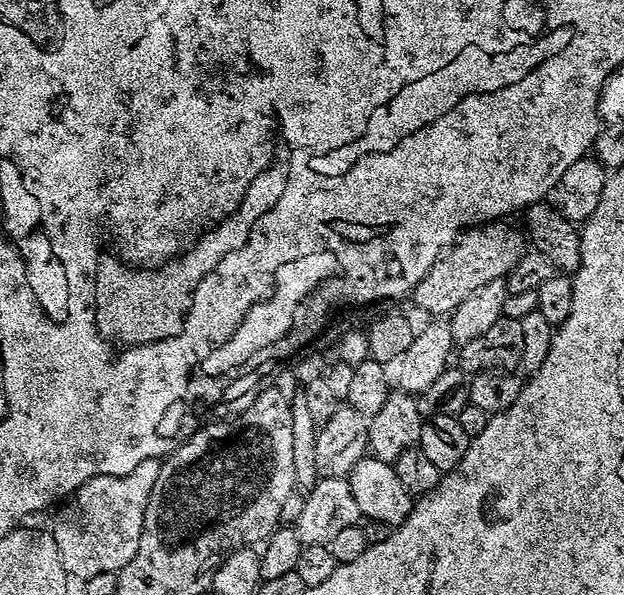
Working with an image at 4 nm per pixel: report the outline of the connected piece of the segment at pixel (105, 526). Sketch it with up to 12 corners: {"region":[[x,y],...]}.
{"region":[[158,460],[75,490],[53,528],[67,574],[137,555]]}

